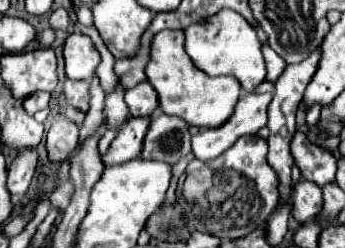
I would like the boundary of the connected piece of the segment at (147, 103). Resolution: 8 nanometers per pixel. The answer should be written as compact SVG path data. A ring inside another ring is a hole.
M149 81L139 83L133 89L125 91L125 103L133 117L149 117L159 109L157 91L151 87Z

